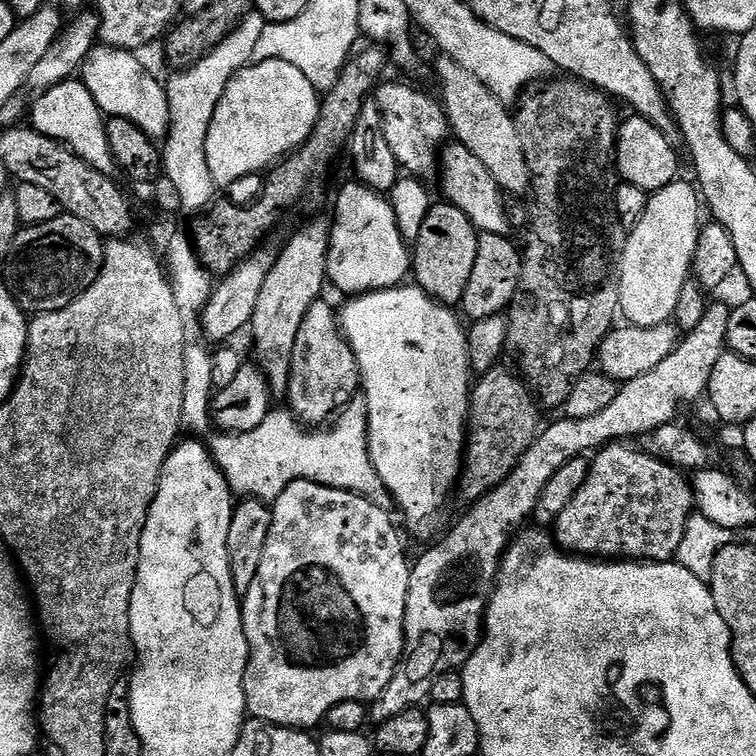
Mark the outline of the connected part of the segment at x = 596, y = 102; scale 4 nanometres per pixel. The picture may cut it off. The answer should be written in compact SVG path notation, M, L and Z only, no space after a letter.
M575 78L556 79L549 79L531 90L525 91L514 108L518 138L522 138L522 154L526 154L526 166L530 166L530 178L532 179L530 196L536 199L536 217L532 220L532 229L529 230L524 244L522 240L522 274L518 278L518 290L512 299L512 307L507 309L506 315L508 318L508 348L512 350L516 348L517 354L520 355L519 375L523 377L528 387L534 390L539 403L545 409L560 410L563 409L566 398L570 398L570 390L574 386L574 382L578 382L578 378L582 378L584 373L593 367L600 350L600 344L617 323L620 312L620 260L624 256L626 229L616 213L616 186L618 183L616 135L622 123L621 117L616 117L616 112L612 109L613 101L603 92L599 92L597 88L583 84L581 80Z

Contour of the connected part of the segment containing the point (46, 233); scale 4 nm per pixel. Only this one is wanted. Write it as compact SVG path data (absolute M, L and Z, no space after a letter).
M67 214L54 218L54 222L21 227L18 238L14 238L14 250L10 250L10 258L2 266L2 282L25 314L57 312L73 304L77 296L81 296L96 281L104 264L104 246L105 241L94 230L94 226L86 226L82 218Z

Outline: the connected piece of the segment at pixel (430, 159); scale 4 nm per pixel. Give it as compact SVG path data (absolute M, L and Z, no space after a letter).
M387 82L375 89L374 99L382 116L382 134L386 134L386 142L390 142L390 150L394 150L394 158L398 158L403 171L416 178L435 177L438 157L450 136L448 119L439 99L408 84Z

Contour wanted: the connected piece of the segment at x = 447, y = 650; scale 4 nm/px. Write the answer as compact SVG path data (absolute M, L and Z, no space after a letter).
M709 303L702 322L681 339L670 358L658 362L654 370L621 383L618 398L614 398L606 410L590 418L559 418L549 428L547 425L537 435L530 450L522 454L514 471L497 488L491 488L475 501L469 507L472 509L429 552L422 553L417 564L415 561L411 565L410 586L406 594L404 649L394 670L394 678L379 698L371 701L370 720L373 725L394 718L394 714L402 714L402 710L423 705L423 700L429 699L432 679L443 672L459 669L480 643L488 600L496 586L500 561L508 550L510 537L525 527L524 519L535 513L542 490L546 490L550 478L554 478L566 462L595 453L605 444L636 438L632 436L644 438L673 423L683 404L695 405L707 393L710 373L728 348L731 313L729 305Z

